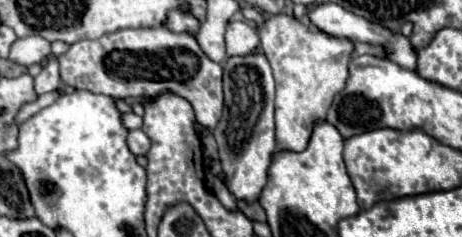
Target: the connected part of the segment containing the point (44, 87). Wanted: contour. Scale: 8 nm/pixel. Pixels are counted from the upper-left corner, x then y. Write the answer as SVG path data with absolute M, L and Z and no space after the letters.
M49 58L47 66L35 78L35 90L39 94L45 94L45 92L51 92L51 90L57 90L59 84L61 84L61 78L59 78L59 60L57 58Z

